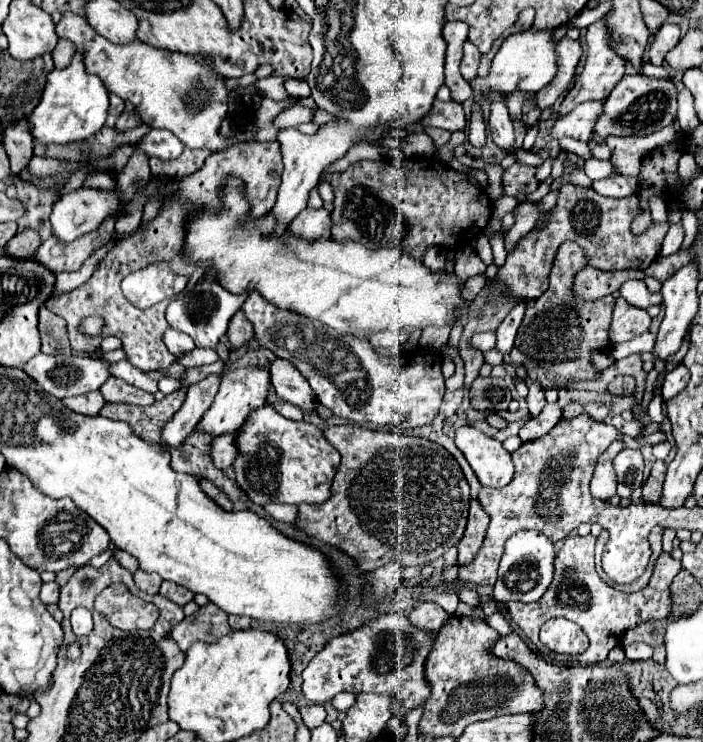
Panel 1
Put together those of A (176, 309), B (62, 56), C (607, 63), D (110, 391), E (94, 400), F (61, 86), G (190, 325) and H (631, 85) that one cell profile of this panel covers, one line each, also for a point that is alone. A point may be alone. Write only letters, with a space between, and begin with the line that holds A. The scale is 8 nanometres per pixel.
A G
B
C
D
E
F
H

